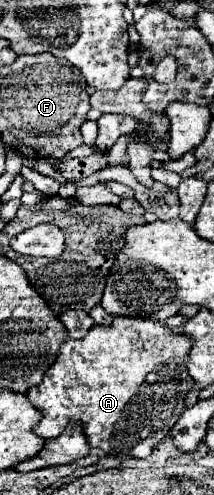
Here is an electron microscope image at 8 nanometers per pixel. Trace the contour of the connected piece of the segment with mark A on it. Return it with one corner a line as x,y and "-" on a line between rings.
114,316
110,326
94,324
86,338
66,340
60,346
60,354
54,364
44,372
38,386
26,392
30,402
42,410
44,418
34,428
34,432
46,440
56,438
64,432
70,422
82,422
84,432
92,448
100,448
106,454
118,458
146,458
150,450
172,430
172,426
182,416
184,398
192,386
192,378
186,370
188,350
192,348
192,338
186,334
174,334
168,326
134,316

